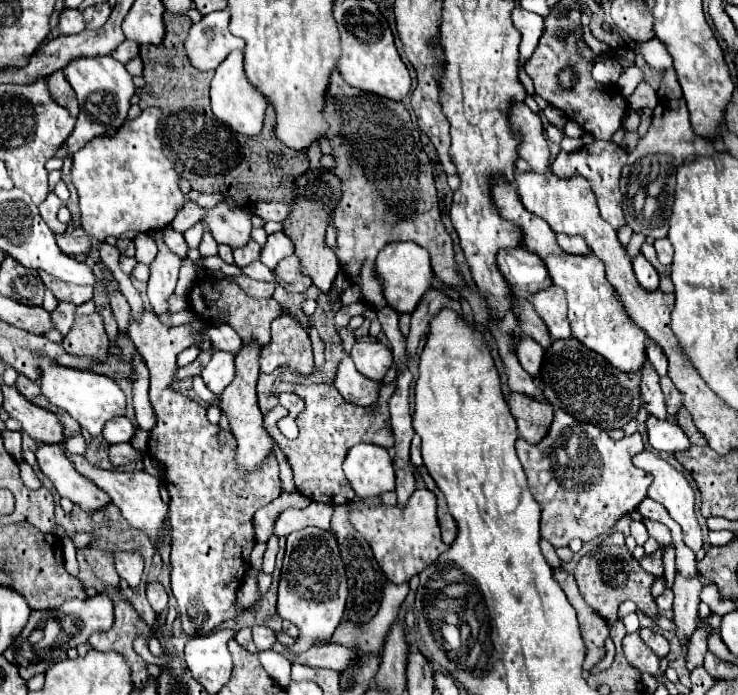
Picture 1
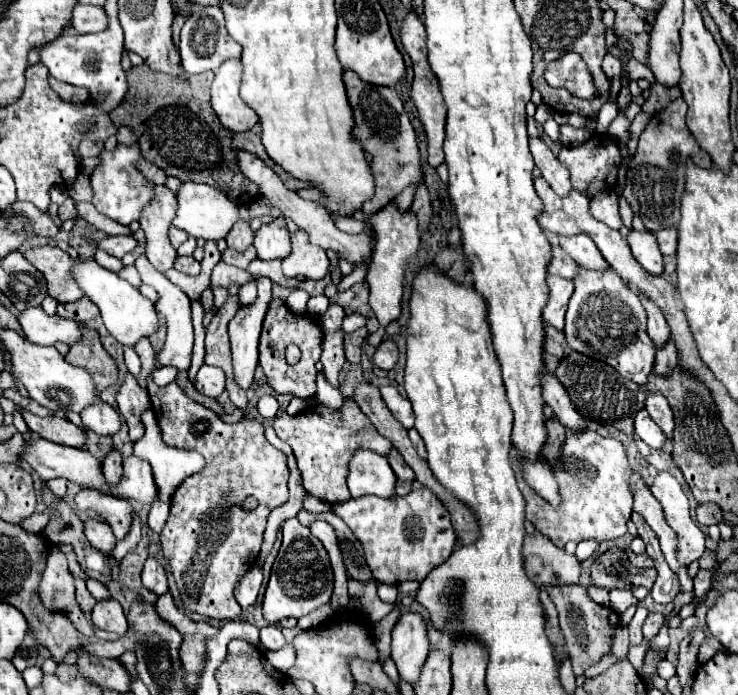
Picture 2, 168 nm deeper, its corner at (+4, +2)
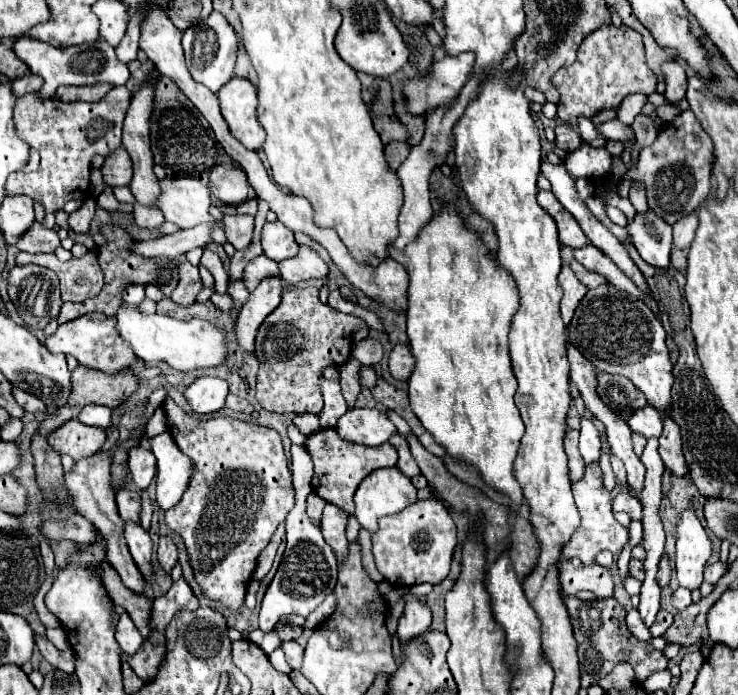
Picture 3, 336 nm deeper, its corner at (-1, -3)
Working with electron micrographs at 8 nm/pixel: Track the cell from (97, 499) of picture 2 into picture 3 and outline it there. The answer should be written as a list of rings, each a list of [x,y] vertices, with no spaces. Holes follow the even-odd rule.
[[[127,522],[125,524],[125,538],[127,538],[129,552],[131,552],[137,568],[141,570],[143,578],[147,582],[151,582],[155,570],[153,570],[153,564],[151,564],[151,548],[153,548],[153,544],[151,544],[149,534],[141,526],[137,526],[133,522]]]

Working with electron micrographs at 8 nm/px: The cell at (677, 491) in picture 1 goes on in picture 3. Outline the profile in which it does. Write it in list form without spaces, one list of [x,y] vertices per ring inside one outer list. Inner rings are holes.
[[[687,510],[675,528],[675,572],[677,580],[687,590],[697,590],[703,584],[703,568],[711,556],[711,540],[697,516]]]

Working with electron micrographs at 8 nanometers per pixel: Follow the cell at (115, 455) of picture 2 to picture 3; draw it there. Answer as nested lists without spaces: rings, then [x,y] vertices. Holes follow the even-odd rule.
[[[131,490],[117,492],[117,508],[123,522],[141,524],[141,496]]]

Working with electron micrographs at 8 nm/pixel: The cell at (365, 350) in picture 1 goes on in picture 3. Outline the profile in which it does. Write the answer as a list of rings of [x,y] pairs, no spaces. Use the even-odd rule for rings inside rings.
[[[397,344],[389,356],[391,376],[399,382],[407,382],[413,370],[415,370],[415,356],[413,356],[409,344]]]

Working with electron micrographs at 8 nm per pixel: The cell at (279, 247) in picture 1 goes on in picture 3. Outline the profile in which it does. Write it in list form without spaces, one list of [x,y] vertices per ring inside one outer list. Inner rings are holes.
[[[279,220],[267,222],[263,226],[263,254],[271,260],[281,262],[285,258],[293,258],[297,254],[297,248],[299,244],[295,242],[293,232]]]

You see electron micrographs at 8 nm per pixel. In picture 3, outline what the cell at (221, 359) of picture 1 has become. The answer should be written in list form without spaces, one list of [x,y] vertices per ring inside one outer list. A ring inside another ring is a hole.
[[[197,378],[185,392],[185,400],[189,402],[191,410],[197,414],[211,414],[223,408],[225,398],[229,394],[227,382],[221,378]]]

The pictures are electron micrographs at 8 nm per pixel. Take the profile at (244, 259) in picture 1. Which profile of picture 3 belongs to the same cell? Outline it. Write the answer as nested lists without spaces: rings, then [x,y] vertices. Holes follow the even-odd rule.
[[[237,214],[237,216],[223,216],[223,224],[225,224],[225,234],[227,240],[237,248],[245,248],[251,244],[251,234],[253,234],[253,216],[247,214]]]

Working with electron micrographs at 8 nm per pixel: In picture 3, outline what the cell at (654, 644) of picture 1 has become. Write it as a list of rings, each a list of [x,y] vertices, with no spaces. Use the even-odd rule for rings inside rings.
[[[659,610],[655,622],[653,622],[653,626],[651,626],[649,630],[651,630],[653,636],[663,636],[665,630],[667,630],[671,624],[673,624],[673,614],[667,612],[667,610]]]

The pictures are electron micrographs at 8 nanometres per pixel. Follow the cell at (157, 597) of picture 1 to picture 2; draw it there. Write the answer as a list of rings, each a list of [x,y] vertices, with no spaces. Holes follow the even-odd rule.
[[[148,559],[146,565],[144,565],[142,583],[144,583],[144,587],[146,587],[148,591],[156,593],[158,597],[168,591],[168,581],[166,581],[164,567],[162,567],[158,561],[154,561],[154,559]]]

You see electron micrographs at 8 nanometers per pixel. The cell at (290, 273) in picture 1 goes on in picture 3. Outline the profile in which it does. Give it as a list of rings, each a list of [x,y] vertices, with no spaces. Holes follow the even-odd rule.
[[[261,254],[261,256],[253,258],[253,260],[247,264],[247,268],[245,268],[245,272],[243,272],[243,282],[245,282],[247,290],[251,292],[265,276],[273,276],[273,274],[277,274],[277,262],[269,260],[267,256]]]

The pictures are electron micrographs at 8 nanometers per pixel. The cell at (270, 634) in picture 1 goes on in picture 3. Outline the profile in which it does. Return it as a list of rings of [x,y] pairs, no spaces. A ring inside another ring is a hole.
[[[283,642],[281,648],[283,648],[285,656],[287,656],[289,666],[291,666],[293,670],[299,670],[301,664],[303,664],[303,650],[305,650],[305,648],[303,648],[301,644],[297,644],[297,642]]]

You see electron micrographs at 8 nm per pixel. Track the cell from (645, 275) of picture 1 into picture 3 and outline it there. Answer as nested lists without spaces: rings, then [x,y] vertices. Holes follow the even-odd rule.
[[[651,208],[645,214],[635,214],[635,218],[627,224],[629,238],[633,246],[639,250],[641,258],[657,268],[669,266],[671,254],[671,224],[659,218]]]

